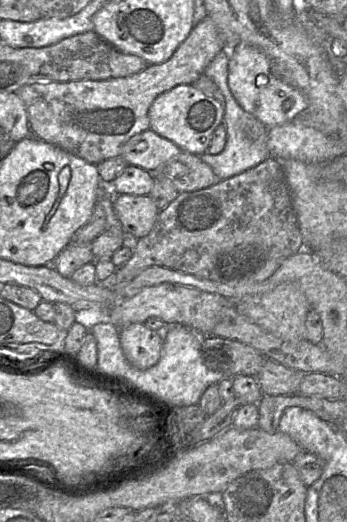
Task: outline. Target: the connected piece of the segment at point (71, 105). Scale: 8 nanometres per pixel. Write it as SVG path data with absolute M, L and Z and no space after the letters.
M206 16L191 30L172 56L165 62L149 64L142 71L108 80L74 80L68 82L37 82L24 85L16 93L25 104L30 131L43 141L59 146L93 164L120 156L121 149L132 136L150 129L149 109L162 93L182 84L194 84L204 74L212 59L226 47L226 41L215 22Z

